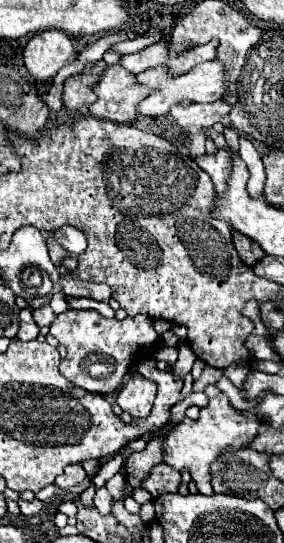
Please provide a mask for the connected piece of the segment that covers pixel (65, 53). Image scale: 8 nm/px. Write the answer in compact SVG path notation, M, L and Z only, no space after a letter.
M50 29L36 33L24 47L24 65L36 81L50 81L68 63L78 57L66 33Z

